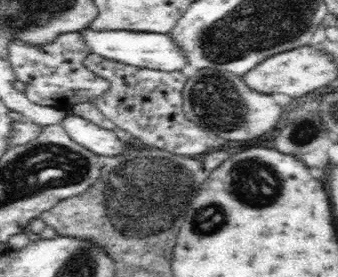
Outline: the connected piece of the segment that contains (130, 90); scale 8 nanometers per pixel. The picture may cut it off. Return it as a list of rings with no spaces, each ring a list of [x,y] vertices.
[[[93,52],[84,59],[83,64],[109,83],[109,91],[93,99],[92,103],[117,127],[129,132],[131,137],[137,137],[153,148],[175,155],[200,158],[210,151],[217,135],[189,121],[182,108],[182,91],[188,78],[188,70],[171,72],[138,68],[107,60]]]

